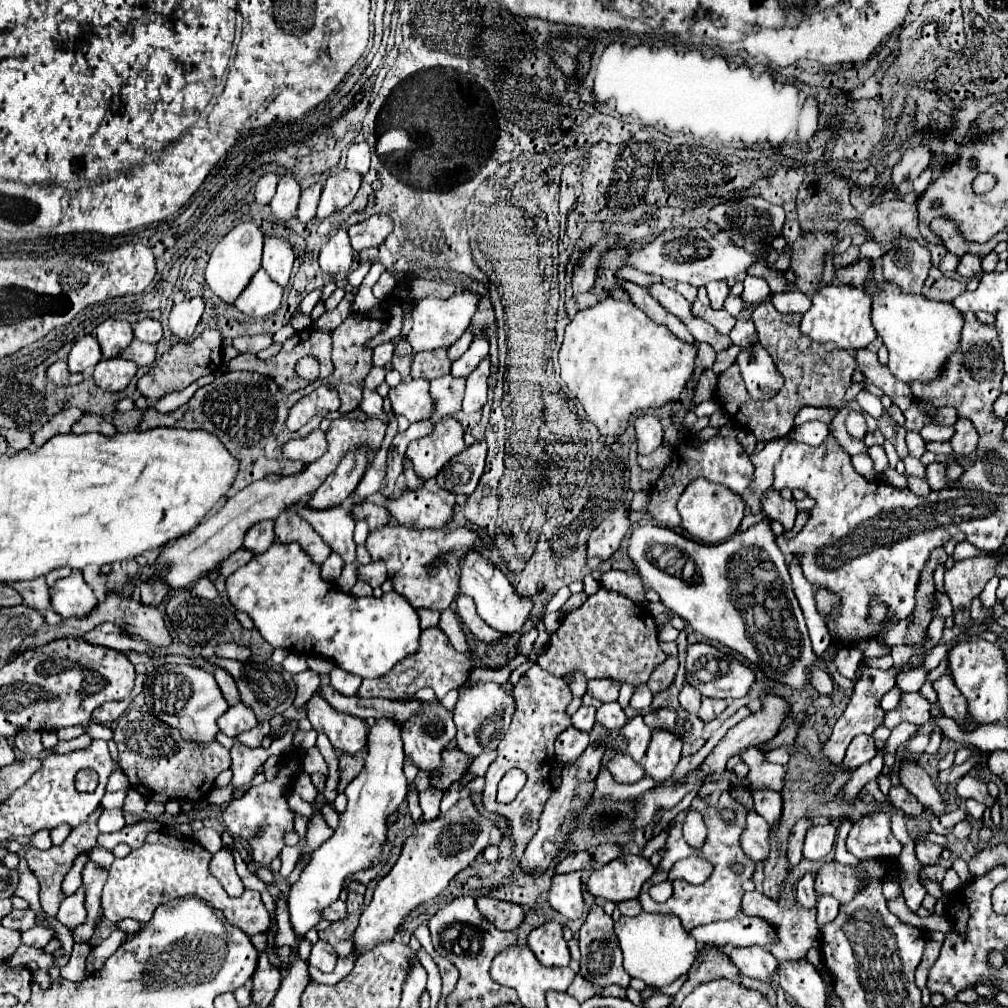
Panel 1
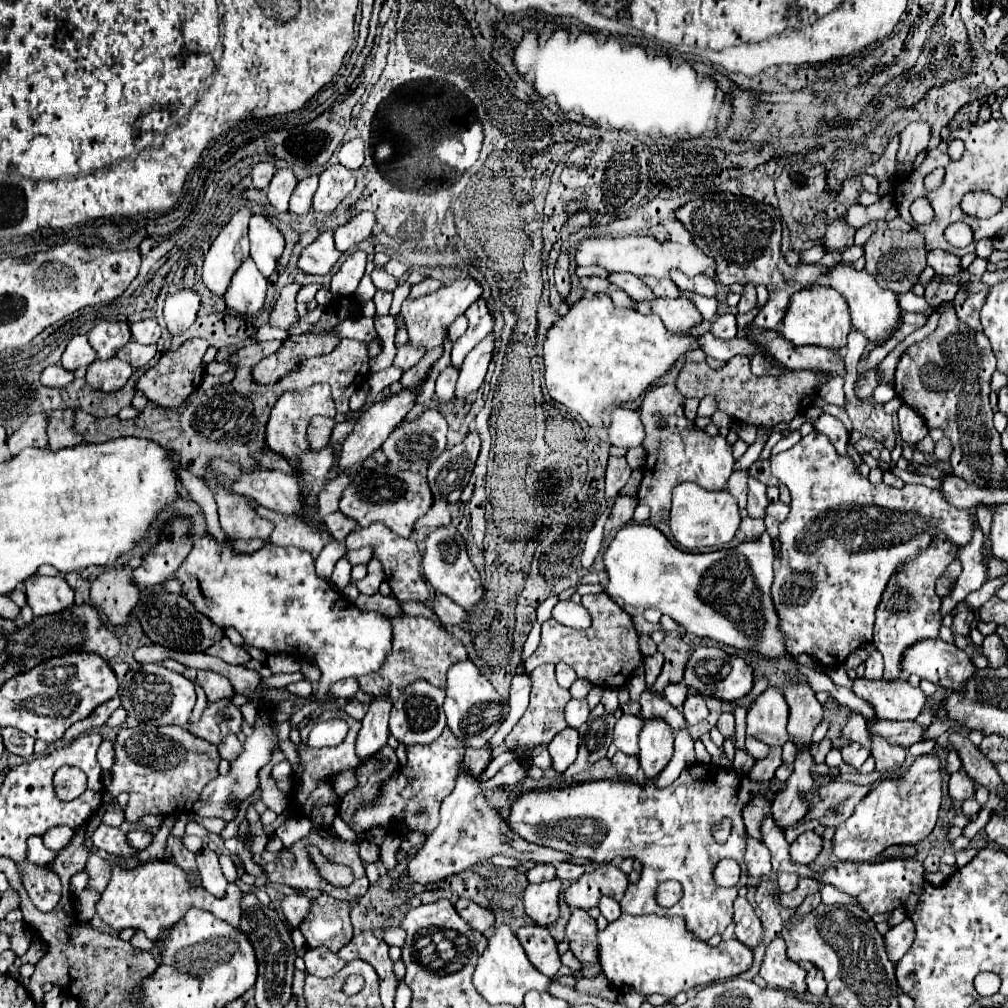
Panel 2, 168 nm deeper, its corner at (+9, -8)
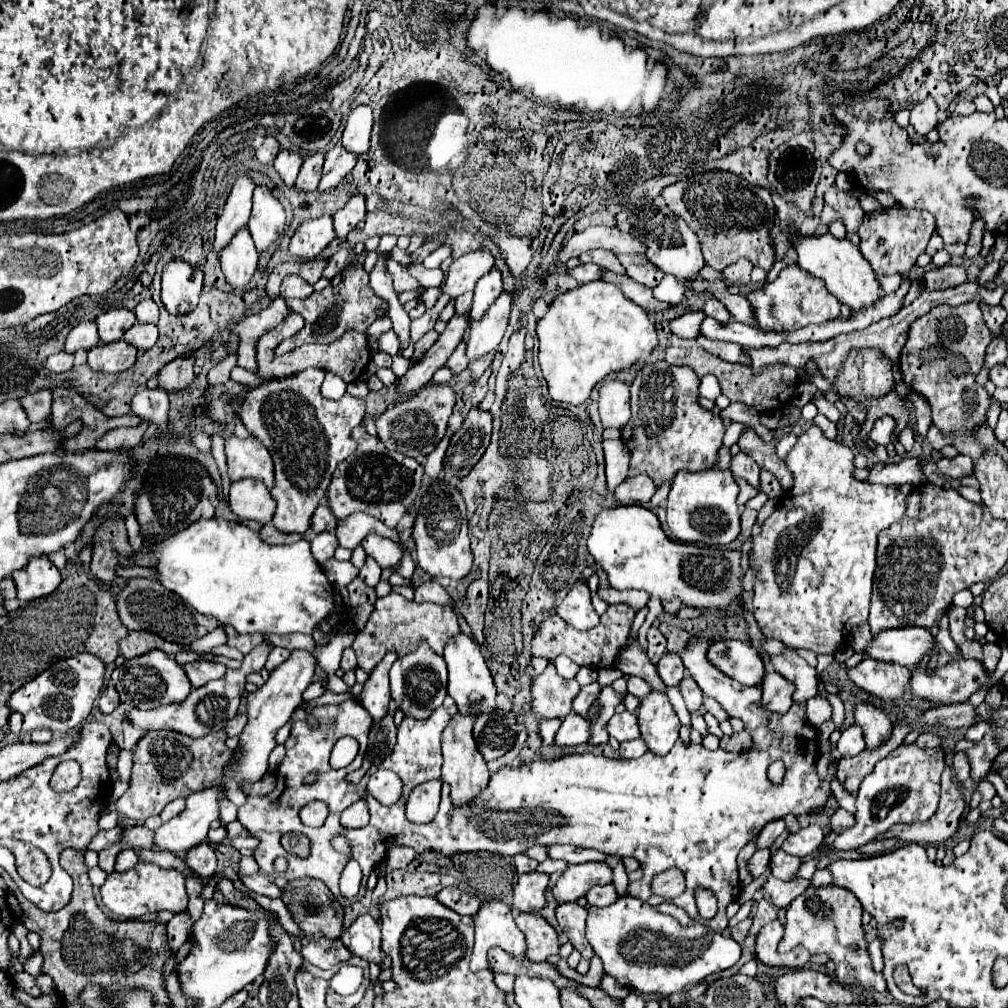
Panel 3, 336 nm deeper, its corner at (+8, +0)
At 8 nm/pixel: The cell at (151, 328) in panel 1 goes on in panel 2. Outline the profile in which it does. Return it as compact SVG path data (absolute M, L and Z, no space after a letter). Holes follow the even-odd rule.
M145 319L137 321L131 325L131 339L141 345L153 345L161 337L161 329L155 319Z

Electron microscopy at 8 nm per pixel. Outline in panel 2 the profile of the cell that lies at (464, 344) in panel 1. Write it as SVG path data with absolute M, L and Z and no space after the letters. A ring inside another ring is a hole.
M461 315L461 317L459 317L459 319L449 327L449 341L455 343L455 341L465 333L465 331L467 331L467 319Z

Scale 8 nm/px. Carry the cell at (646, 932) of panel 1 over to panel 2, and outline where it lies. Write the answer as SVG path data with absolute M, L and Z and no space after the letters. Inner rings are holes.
M621 915L609 923L605 931L599 931L599 961L605 977L621 991L621 985L641 993L661 993L675 997L679 991L689 991L697 985L709 985L747 971L753 965L753 951L741 945L737 939L723 941L717 947L705 945L685 929L681 917L657 917L657 915Z

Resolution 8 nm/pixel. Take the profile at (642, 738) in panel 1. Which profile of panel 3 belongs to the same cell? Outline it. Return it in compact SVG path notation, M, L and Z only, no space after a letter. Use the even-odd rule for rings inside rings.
M630 711L616 713L616 715L608 721L606 729L608 729L610 737L616 737L620 743L626 741L626 739L636 739L636 737L640 737L636 713L630 713Z

